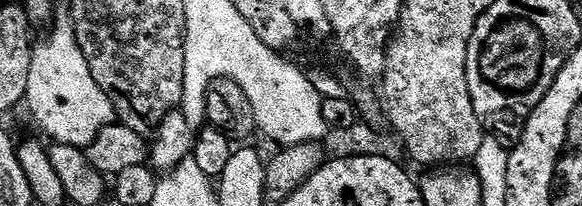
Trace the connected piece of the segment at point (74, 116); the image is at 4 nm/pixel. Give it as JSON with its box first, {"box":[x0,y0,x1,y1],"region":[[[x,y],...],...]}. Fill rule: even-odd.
{"box":[25,18,117,148],"region":[[[70,18],[57,19],[51,36],[32,50],[25,107],[31,110],[36,125],[51,138],[52,144],[86,148],[91,136],[116,122],[117,116],[109,97],[105,97],[101,85],[93,81],[93,73],[89,73],[89,61],[77,47]]]}

